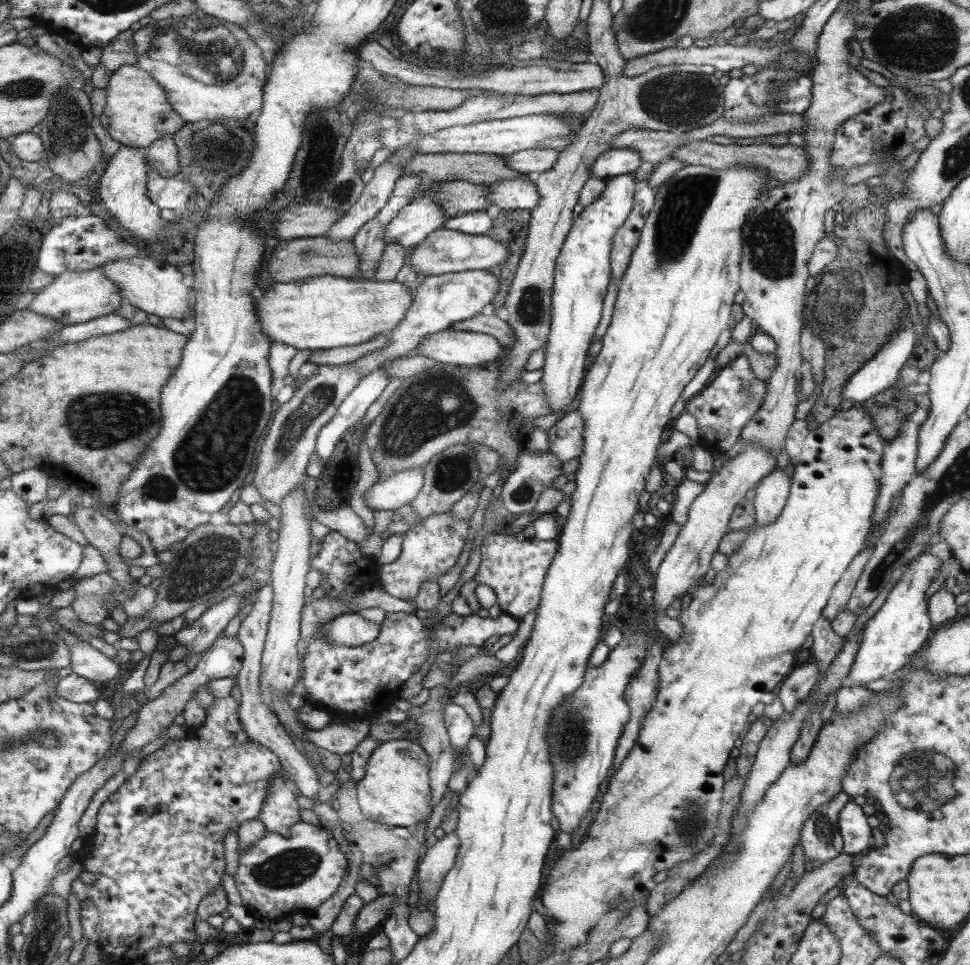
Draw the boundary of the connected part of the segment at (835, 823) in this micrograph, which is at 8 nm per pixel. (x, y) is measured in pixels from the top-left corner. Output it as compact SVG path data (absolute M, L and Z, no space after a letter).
M844 790L838 792L830 802L822 804L804 824L800 840L804 856L806 859L816 860L806 861L806 871L818 868L826 860L837 858L838 854L843 852L845 843L841 835L840 813L850 798Z

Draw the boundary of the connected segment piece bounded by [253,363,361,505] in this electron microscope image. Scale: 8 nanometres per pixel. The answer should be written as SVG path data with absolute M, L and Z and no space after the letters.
M354 364L319 365L319 369L306 382L296 388L292 398L279 406L274 414L270 432L266 435L258 455L253 485L262 500L280 505L286 494L296 489L305 476L310 456L316 452L316 441L322 427L336 415L342 401L361 381Z

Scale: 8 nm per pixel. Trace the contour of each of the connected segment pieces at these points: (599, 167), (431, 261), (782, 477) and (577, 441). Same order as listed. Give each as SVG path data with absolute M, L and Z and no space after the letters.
M630 148L608 149L594 161L590 176L607 181L616 176L633 173L640 167L640 163L642 163L640 154Z
M444 228L435 231L424 243L418 245L407 260L414 271L428 277L465 271L489 271L503 264L509 255L507 247L494 240L492 235L466 235Z
M776 468L758 484L753 499L757 526L772 524L783 511L792 484L787 474Z
M570 411L549 429L549 450L556 454L562 465L580 456L584 449L582 431L584 420L577 411Z

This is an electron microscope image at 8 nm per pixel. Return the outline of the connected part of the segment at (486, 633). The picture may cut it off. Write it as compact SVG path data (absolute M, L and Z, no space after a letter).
M386 612L378 636L372 642L354 648L324 640L322 627L330 621L332 620L324 620L312 634L301 662L306 701L313 707L323 708L330 715L342 712L346 718L366 720L373 715L383 714L400 698L400 687L420 670L432 650L440 650L442 655L458 646L481 648L492 635L514 635L520 619L504 612L494 619L477 614L458 616L450 613L438 624L430 624L416 617L415 612Z

